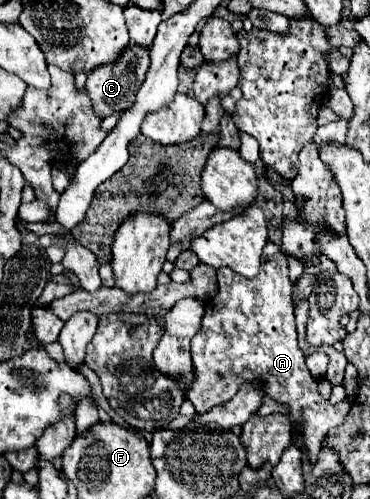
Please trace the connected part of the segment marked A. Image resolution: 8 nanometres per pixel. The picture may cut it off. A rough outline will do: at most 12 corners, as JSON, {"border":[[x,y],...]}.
{"border":[[287,258],[217,270],[191,340],[199,414],[243,382],[291,406],[315,462],[349,414],[297,346]]}

